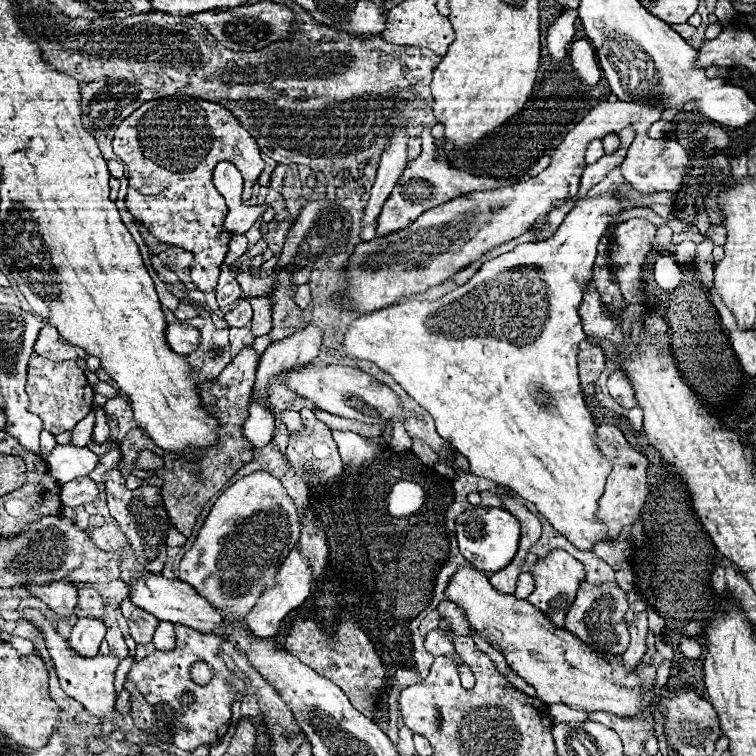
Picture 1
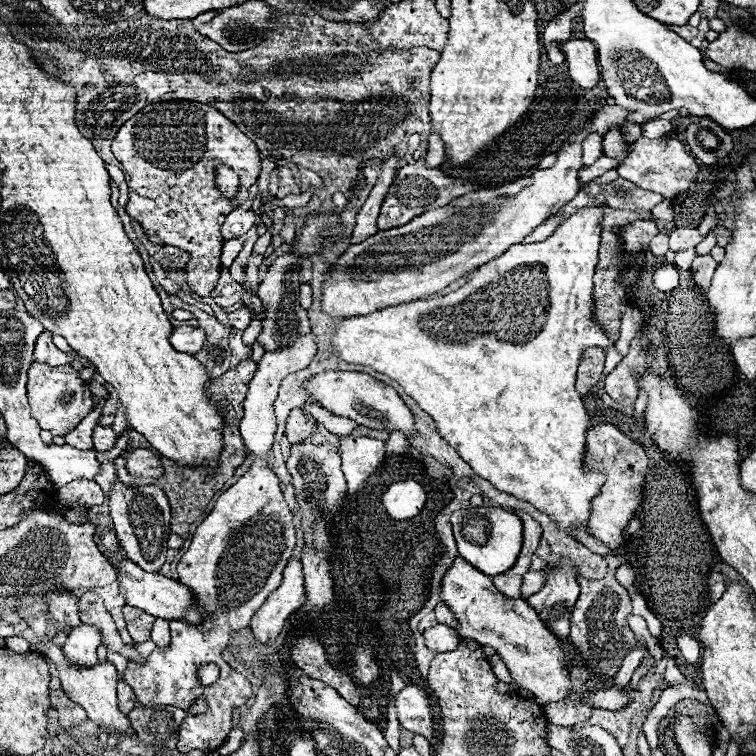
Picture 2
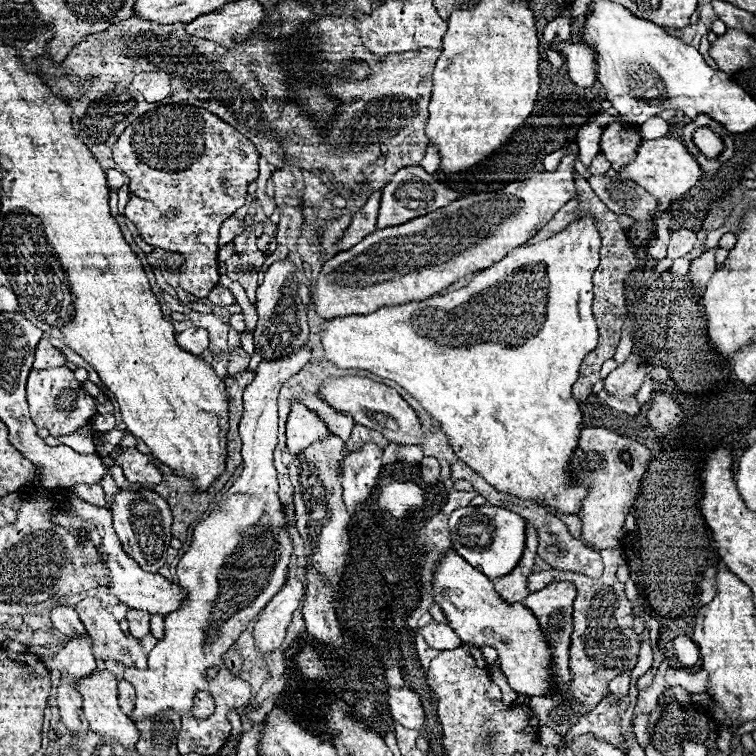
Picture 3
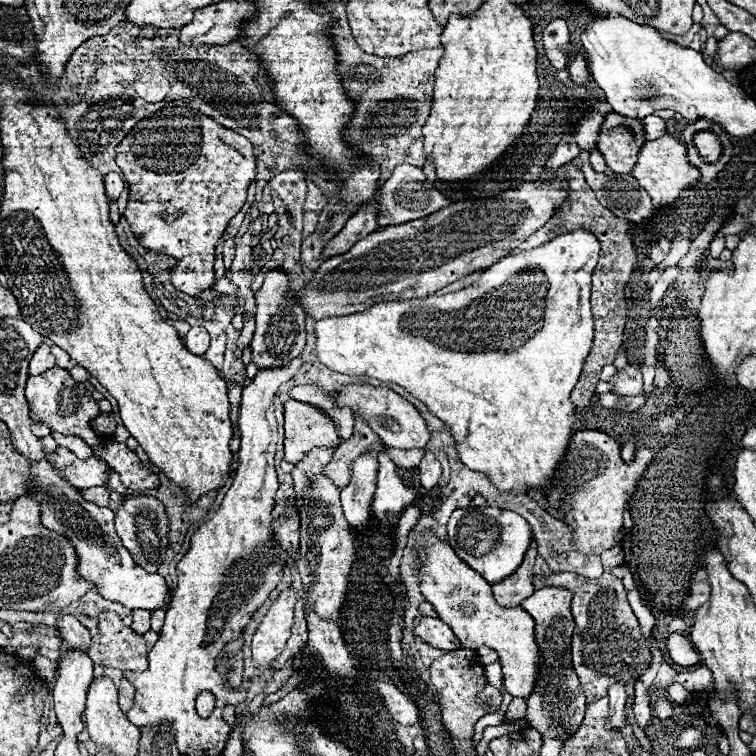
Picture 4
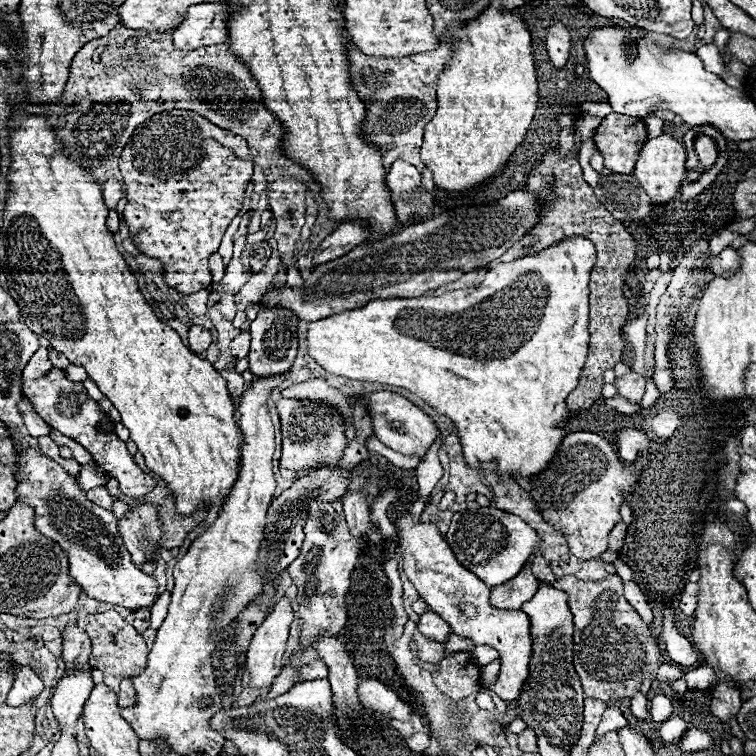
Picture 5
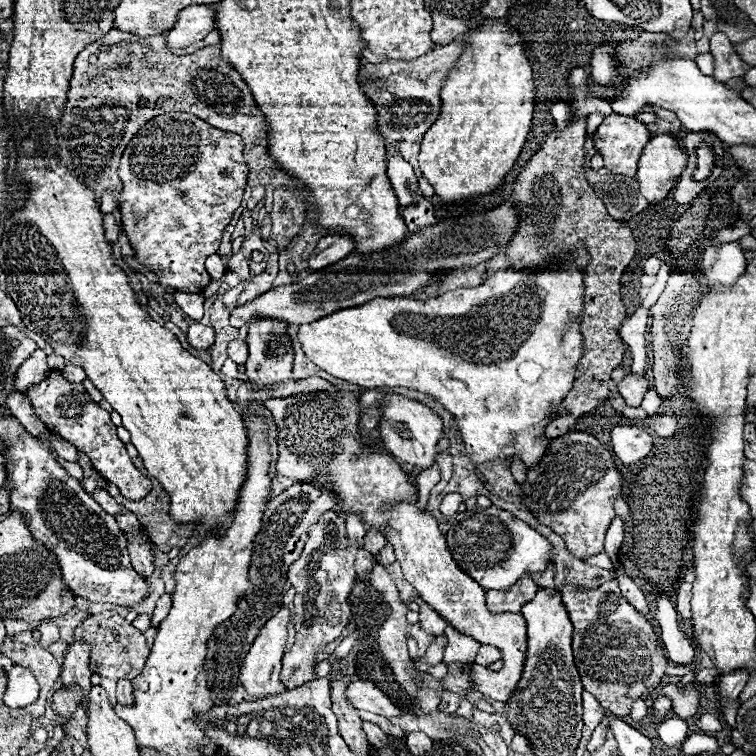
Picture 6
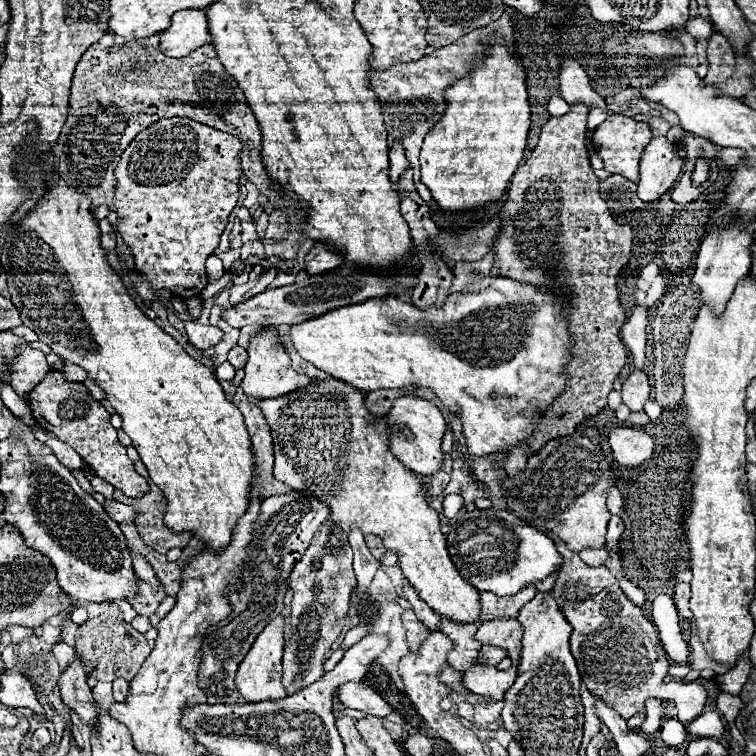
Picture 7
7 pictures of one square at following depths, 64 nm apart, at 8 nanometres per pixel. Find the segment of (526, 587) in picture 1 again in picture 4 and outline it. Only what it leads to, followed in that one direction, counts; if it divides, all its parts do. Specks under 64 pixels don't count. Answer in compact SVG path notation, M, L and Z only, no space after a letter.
M610 548L602 552L602 564L604 574L596 580L582 578L572 572L556 572L552 576L534 576L534 589L556 586L572 590L572 614L576 620L574 634L572 634L572 666L580 678L582 692L586 694L586 700L598 700L608 694L608 688L616 682L624 686L632 686L636 680L636 674L640 670L648 670L652 662L652 646L644 640L640 622L636 614L632 612L626 590L622 586L622 580L616 578L610 568L624 564L622 550Z

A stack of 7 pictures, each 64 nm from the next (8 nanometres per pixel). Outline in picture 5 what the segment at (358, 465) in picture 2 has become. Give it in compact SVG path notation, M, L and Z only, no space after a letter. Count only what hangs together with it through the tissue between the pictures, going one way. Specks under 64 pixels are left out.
M358 492L356 494L346 494L342 498L342 504L344 504L344 516L346 516L346 522L348 522L350 534L356 536L356 538L364 536L372 528L370 512L368 512L364 494L358 494Z

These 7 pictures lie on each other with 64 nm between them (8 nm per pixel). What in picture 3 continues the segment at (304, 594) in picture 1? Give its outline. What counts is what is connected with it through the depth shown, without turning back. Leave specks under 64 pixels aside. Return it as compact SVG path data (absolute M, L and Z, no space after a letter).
M290 576L284 588L260 612L260 620L254 626L254 644L260 654L270 654L282 646L292 614L298 608L302 594L302 582Z

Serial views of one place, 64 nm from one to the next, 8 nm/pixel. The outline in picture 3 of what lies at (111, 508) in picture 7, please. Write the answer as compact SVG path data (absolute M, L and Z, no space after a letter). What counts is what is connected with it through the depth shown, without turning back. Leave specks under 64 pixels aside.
M78 484L74 488L70 488L70 492L74 492L78 498L82 498L84 502L90 502L94 506L106 506L106 496L100 484L94 486L86 486L86 484Z

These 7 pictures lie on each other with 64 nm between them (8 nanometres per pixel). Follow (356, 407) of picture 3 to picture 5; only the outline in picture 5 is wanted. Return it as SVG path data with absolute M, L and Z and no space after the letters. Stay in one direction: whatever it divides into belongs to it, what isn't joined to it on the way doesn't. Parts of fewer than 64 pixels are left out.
M372 392L372 394L366 394L364 398L368 404L368 412L372 416L374 434L394 452L400 452L404 456L418 456L420 460L424 460L426 452L430 450L430 446L440 434L432 418L422 408L418 408L414 402L394 392Z

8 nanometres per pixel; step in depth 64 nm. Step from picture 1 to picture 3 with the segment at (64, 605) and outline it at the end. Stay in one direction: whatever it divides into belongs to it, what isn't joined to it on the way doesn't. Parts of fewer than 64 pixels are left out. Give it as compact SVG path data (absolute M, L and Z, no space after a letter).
M52 606L52 624L54 628L64 634L66 638L76 638L76 636L86 636L84 624L78 620L78 614L72 606Z

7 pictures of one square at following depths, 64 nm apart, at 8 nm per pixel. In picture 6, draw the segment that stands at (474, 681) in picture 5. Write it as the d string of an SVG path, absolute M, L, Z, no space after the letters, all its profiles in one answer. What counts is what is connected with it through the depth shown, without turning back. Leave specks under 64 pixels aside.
M450 664L448 666L448 676L442 680L442 686L458 696L466 696L472 692L472 682L470 682L470 666L466 664Z

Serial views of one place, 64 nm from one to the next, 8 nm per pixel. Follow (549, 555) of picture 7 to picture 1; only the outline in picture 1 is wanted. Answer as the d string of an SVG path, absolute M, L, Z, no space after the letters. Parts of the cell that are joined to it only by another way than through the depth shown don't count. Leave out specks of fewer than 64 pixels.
M472 508L456 516L456 536L460 554L482 572L500 572L516 556L520 544L520 522L504 508Z

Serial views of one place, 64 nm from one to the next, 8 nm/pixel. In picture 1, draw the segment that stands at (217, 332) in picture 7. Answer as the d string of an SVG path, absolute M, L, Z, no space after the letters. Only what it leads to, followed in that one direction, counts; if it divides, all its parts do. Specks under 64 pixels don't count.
M168 324L166 340L170 348L178 354L192 354L198 348L200 342L200 330L194 326L180 326L180 324Z

